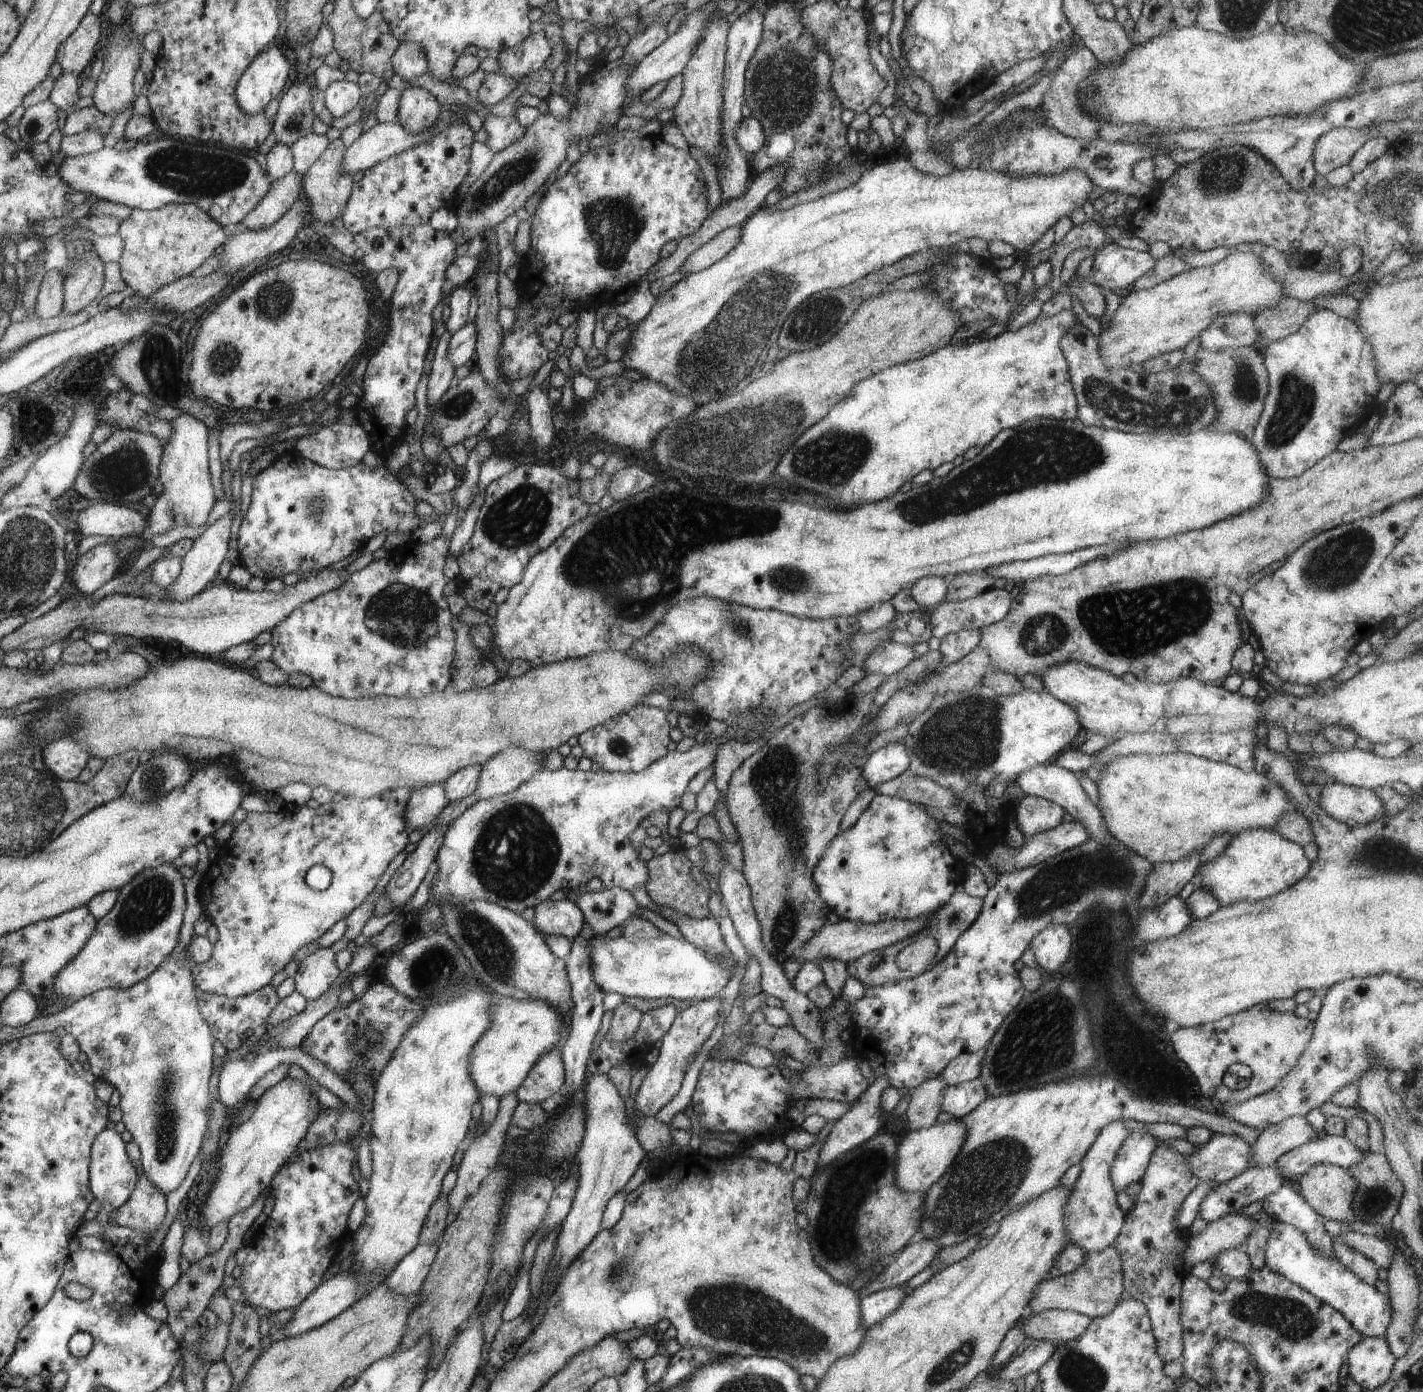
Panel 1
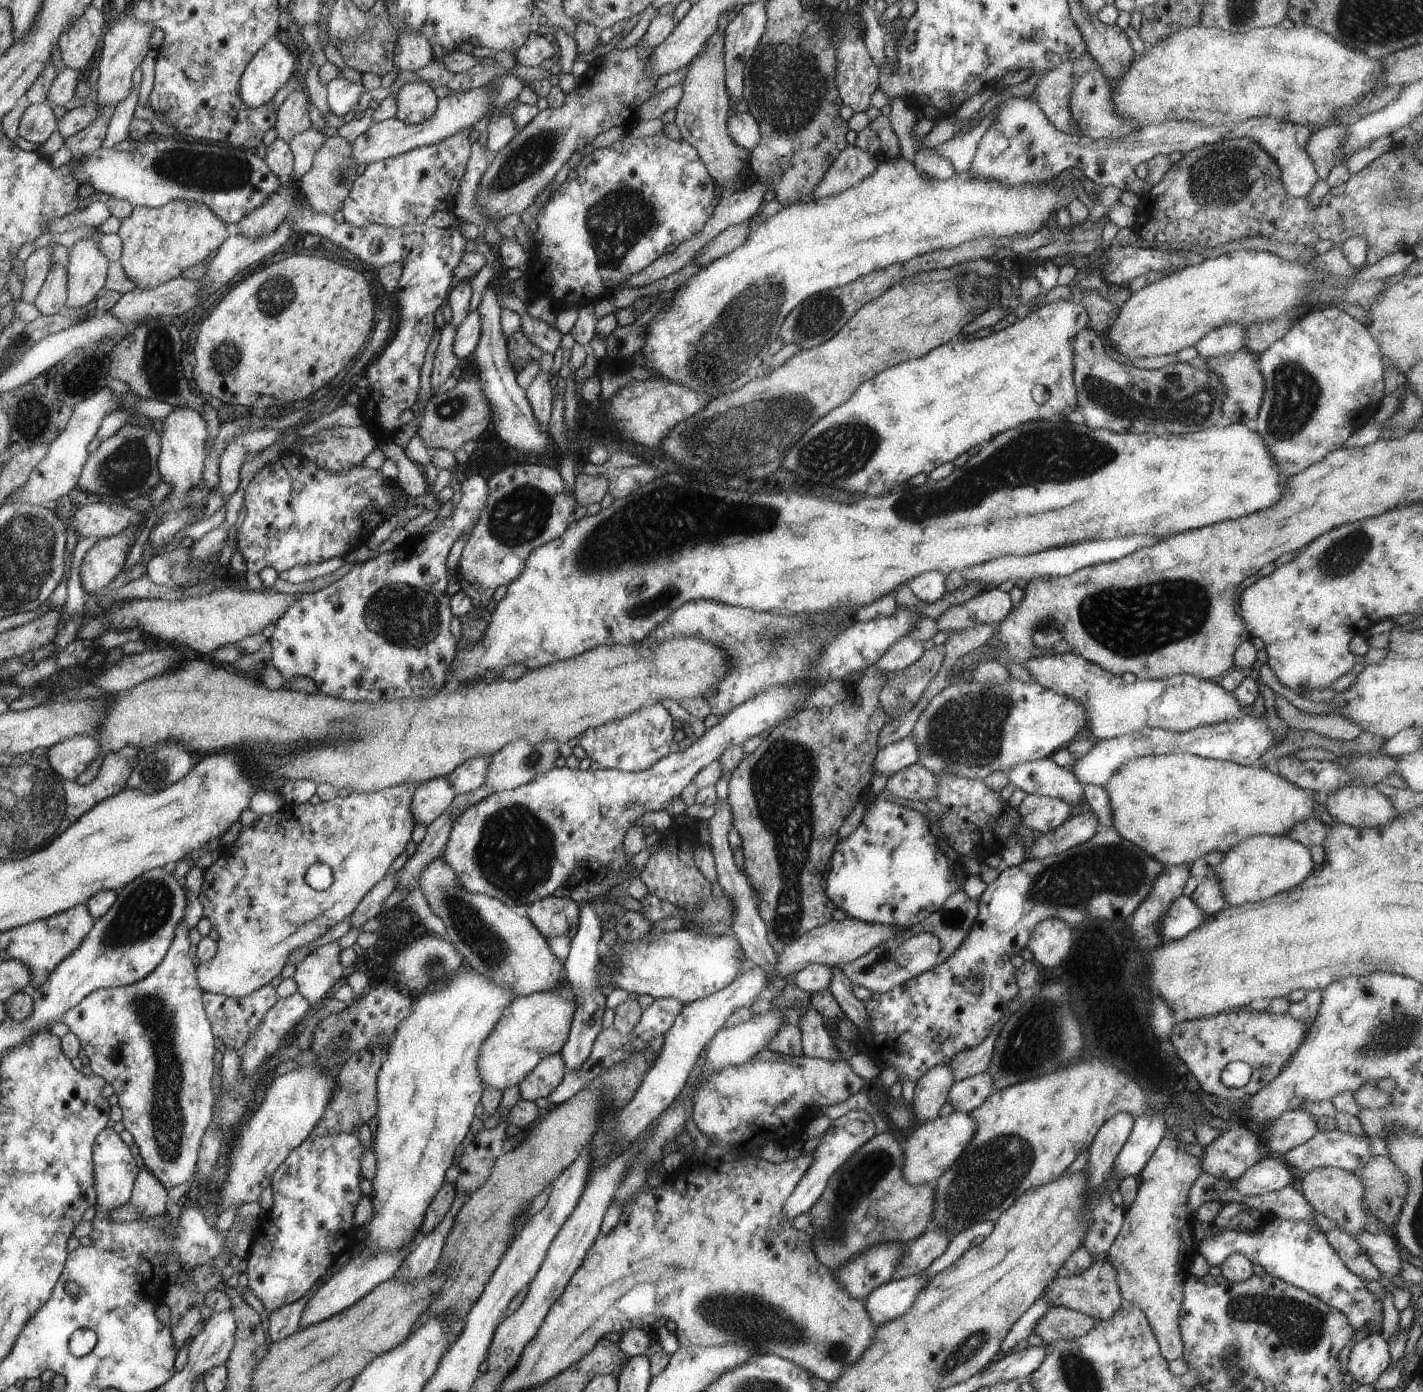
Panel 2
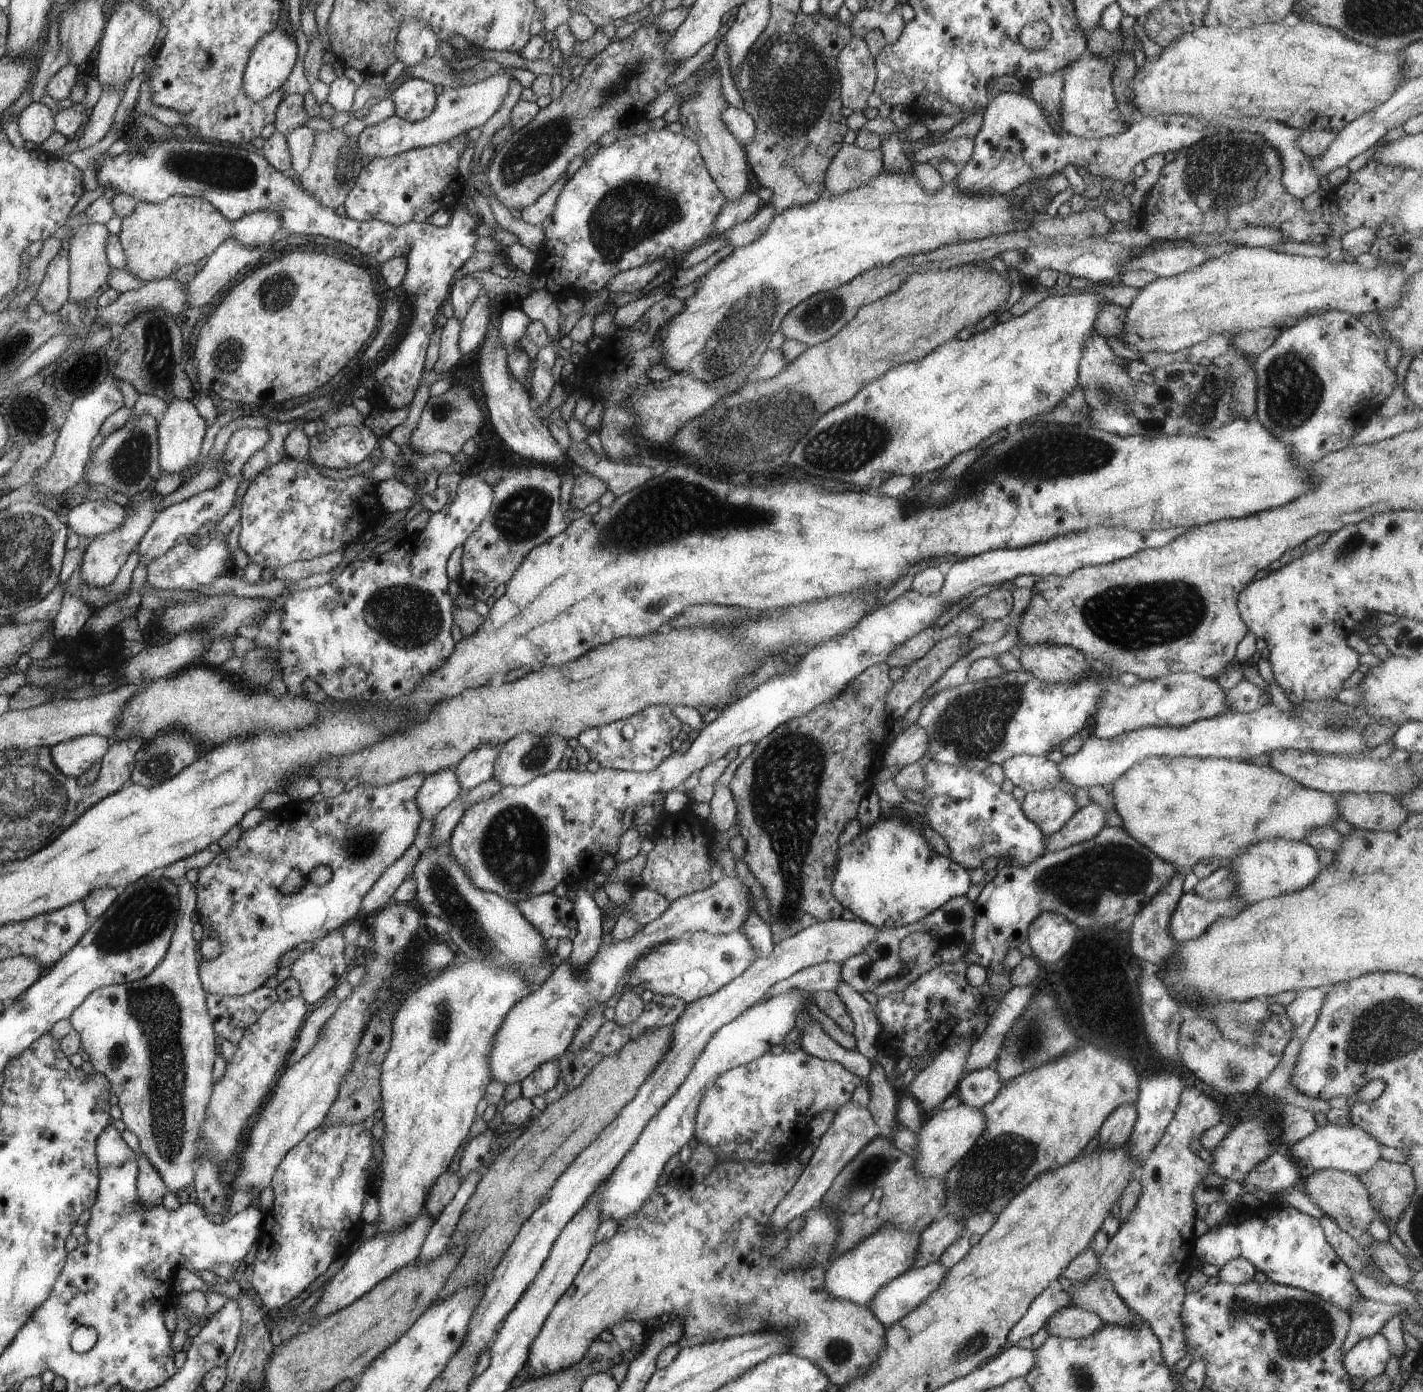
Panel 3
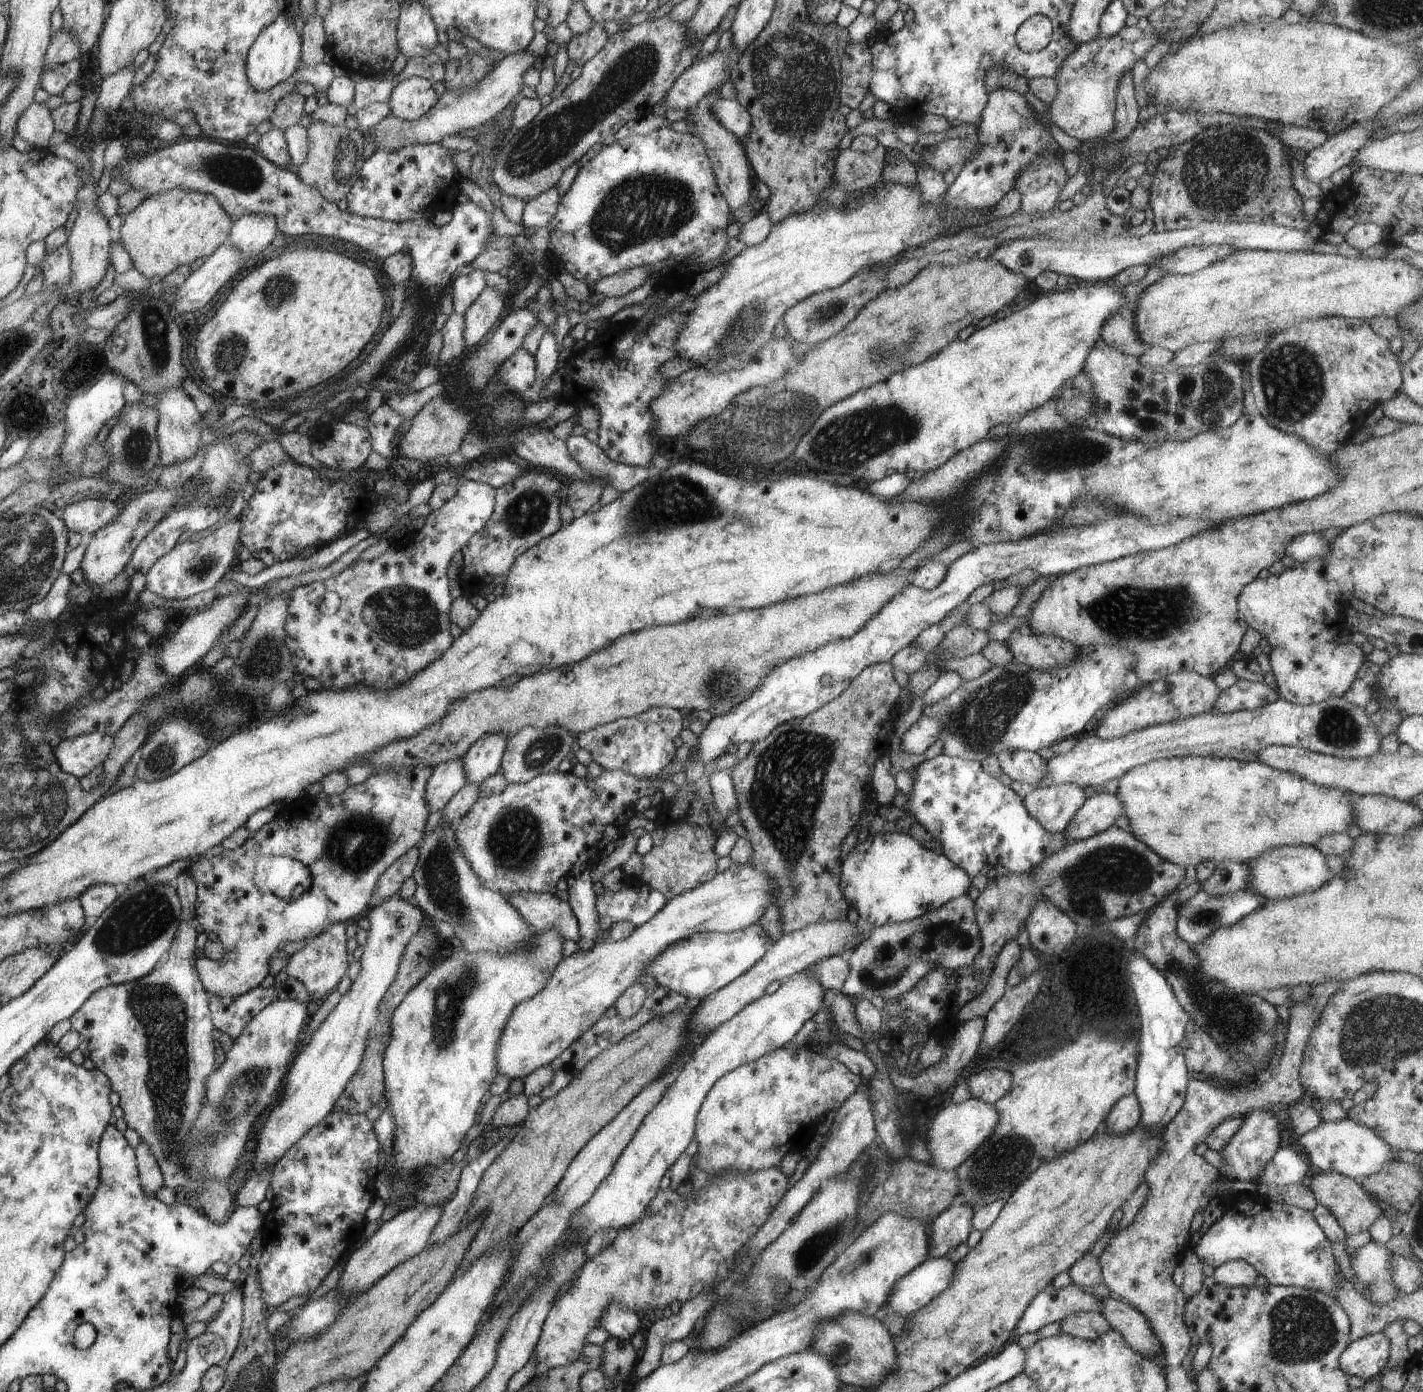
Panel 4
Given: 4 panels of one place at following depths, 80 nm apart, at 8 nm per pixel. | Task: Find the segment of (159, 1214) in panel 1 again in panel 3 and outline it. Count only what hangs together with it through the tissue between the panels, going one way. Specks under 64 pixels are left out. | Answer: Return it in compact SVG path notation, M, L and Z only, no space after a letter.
M144 1155L138 1160L138 1166L140 1166L140 1174L137 1176L139 1201L148 1208L162 1205L161 1202L169 1190L160 1178L158 1171Z

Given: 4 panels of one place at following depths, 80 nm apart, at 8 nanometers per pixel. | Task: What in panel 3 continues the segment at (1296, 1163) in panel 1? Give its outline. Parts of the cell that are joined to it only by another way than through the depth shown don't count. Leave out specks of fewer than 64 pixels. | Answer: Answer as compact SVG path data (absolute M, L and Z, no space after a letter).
M1329 1122L1326 1126L1318 1127L1310 1136L1293 1144L1287 1152L1301 1166L1314 1168L1316 1171L1341 1170L1358 1176L1361 1172L1370 1170L1381 1158L1380 1146L1382 1145L1376 1137L1354 1124L1339 1127Z

